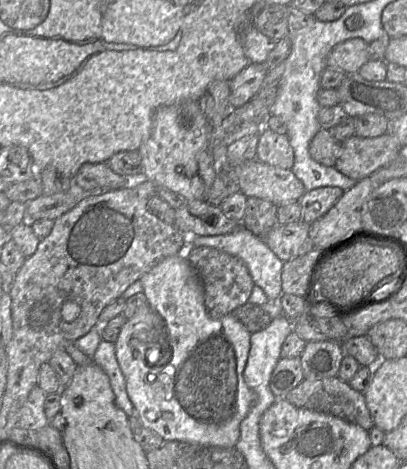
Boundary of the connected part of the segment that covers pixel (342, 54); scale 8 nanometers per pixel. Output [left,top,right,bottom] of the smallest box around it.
[326,38,368,73]

